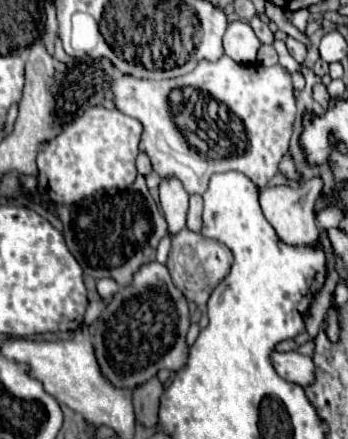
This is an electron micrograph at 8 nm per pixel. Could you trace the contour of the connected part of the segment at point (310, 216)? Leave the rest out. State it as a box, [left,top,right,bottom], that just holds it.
[260,177,322,247]

